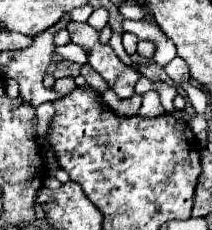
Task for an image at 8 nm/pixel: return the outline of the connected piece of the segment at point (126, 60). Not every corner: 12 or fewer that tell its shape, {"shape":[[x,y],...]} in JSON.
{"shape":[[113,32],[109,45],[118,58],[128,66],[132,65],[130,55],[125,52],[122,35]]}

